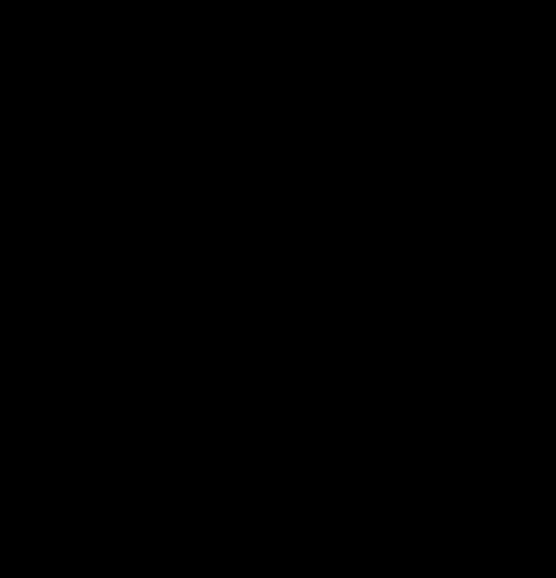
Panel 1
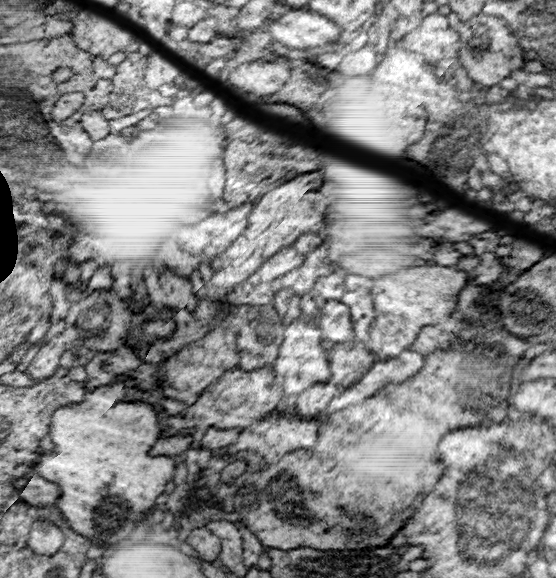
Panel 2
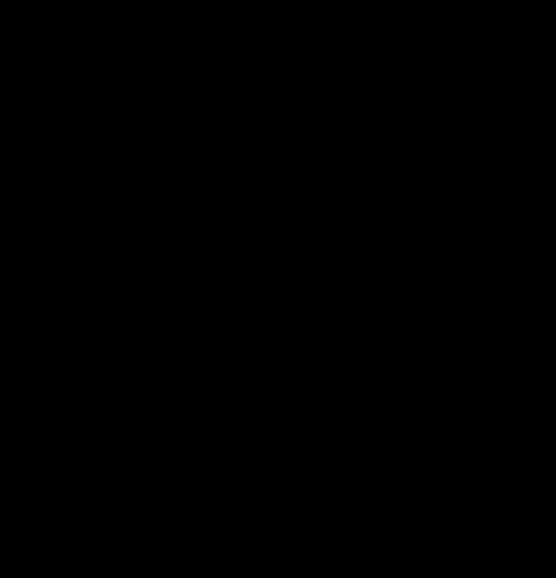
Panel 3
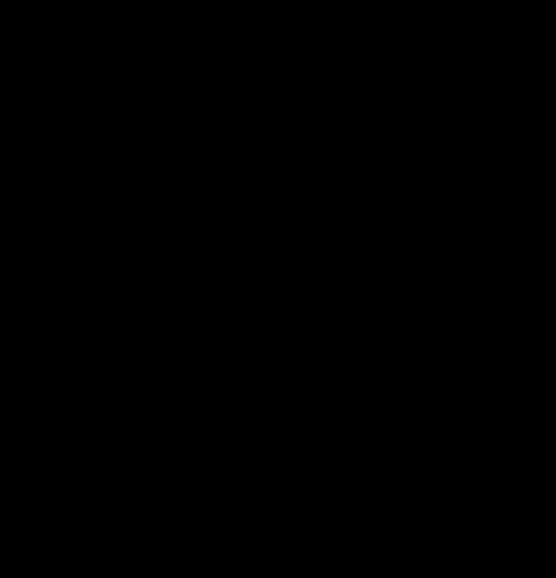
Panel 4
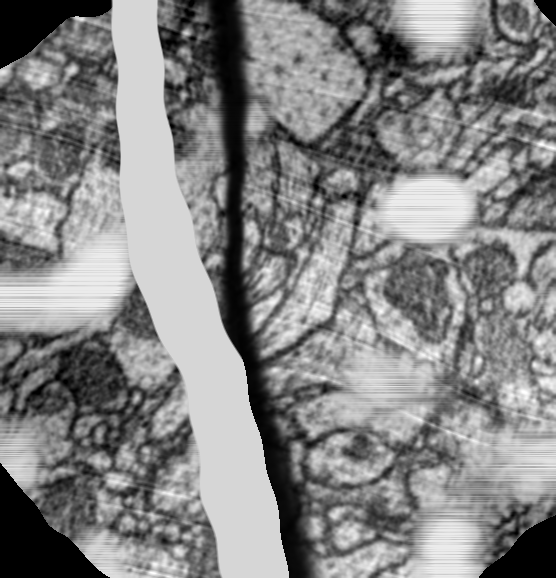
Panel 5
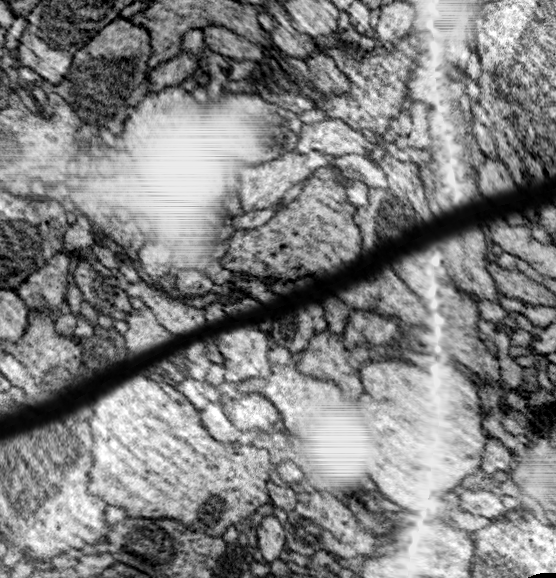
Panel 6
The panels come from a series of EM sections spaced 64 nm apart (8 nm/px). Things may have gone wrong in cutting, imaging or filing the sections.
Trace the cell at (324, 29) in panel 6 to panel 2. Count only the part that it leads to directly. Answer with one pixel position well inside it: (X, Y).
(299, 29)

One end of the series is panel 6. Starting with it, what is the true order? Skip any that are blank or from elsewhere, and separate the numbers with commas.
6, 5, 2

